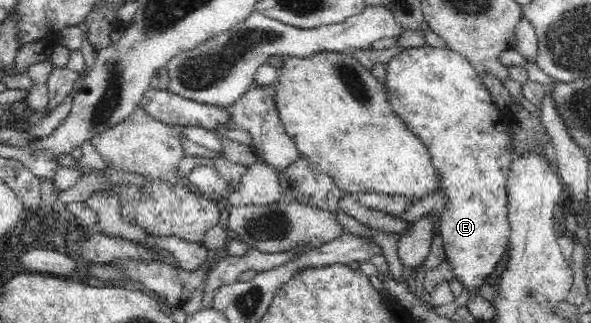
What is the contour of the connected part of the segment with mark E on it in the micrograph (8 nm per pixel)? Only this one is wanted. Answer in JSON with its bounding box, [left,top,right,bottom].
[382,44,523,296]

